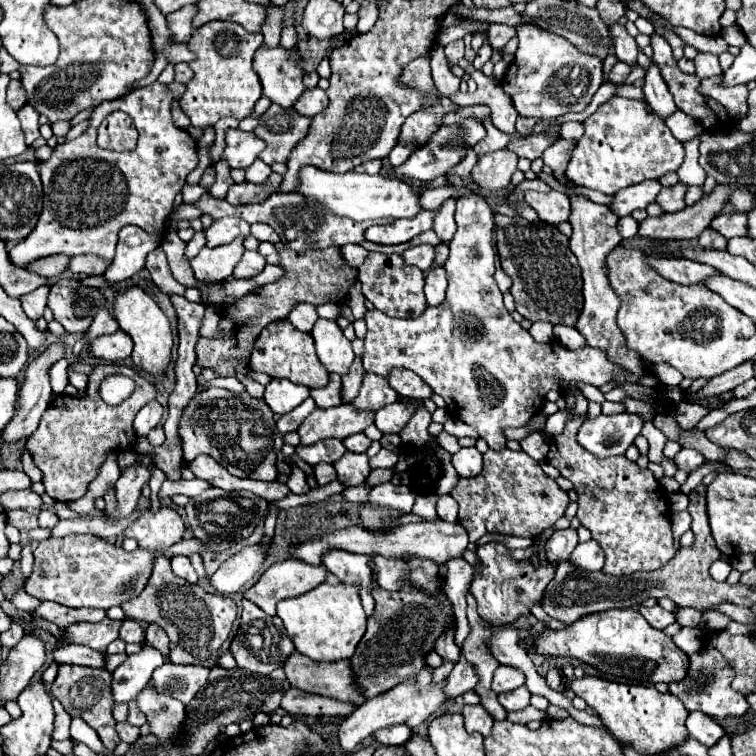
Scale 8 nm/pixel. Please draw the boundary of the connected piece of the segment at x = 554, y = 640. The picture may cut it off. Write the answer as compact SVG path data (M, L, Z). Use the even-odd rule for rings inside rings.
M636 608L608 610L608 612L598 612L598 614L584 616L584 618L576 620L572 626L566 626L564 630L546 630L546 632L542 632L538 638L534 638L534 644L536 644L536 650L540 654L578 658L586 664L596 666L604 674L618 676L618 678L626 676L628 680L634 680L634 682L640 682L640 684L646 684L648 680L652 684L656 684L656 682L672 684L672 682L682 682L688 676L688 654L682 652L670 636L666 636L664 632L652 628Z

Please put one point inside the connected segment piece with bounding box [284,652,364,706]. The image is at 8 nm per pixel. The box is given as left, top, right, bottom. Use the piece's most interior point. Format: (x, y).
(334, 679)

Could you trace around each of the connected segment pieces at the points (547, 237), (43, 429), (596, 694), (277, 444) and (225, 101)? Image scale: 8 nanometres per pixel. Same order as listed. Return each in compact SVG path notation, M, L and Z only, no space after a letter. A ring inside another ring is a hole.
M504 216L504 226L496 226L496 246L498 246L498 256L502 270L510 276L512 288L510 294L514 296L516 310L536 322L536 320L546 320L550 324L566 324L574 326L576 318L582 310L582 270L578 266L576 256L568 248L568 238L558 230L558 226L544 224L544 222L528 222L520 216Z
M104 364L104 370L96 368L92 372L86 398L68 396L68 394L56 396L52 404L44 410L38 430L26 442L26 448L32 454L34 464L42 470L42 484L46 488L46 494L58 502L72 502L82 498L88 490L88 484L98 476L98 468L104 462L106 452L118 450L118 448L122 452L132 450L132 442L136 442L132 420L146 402L154 400L154 396L156 396L156 388L150 380L146 380L136 370L118 366L118 364ZM112 374L130 376L136 384L130 398L126 398L118 406L106 404L98 392L102 380Z
M598 676L572 678L570 688L576 696L580 696L590 708L598 712L610 734L624 744L632 744L642 754L660 754L668 750L668 746L676 746L676 742L684 742L686 718L688 712L684 704L674 698L670 692L660 694L654 686L630 686L620 682L610 682Z
M210 388L202 396L196 396L190 402L190 406L184 410L184 416L180 420L180 438L182 438L182 450L184 450L186 462L192 462L192 458L196 458L198 454L210 454L212 458L216 458L216 462L226 466L230 474L238 478L254 478L254 480L276 480L278 478L276 458L284 444L282 434L276 430L274 414L268 408L268 404L264 400L252 398L248 392L232 394L222 388Z
M208 22L194 30L188 40L188 48L196 54L196 60L188 64L194 78L186 84L186 92L180 100L180 108L190 118L192 126L206 128L224 116L242 120L252 112L256 100L262 96L260 78L252 68L252 58L260 44L262 34L246 32L236 22Z

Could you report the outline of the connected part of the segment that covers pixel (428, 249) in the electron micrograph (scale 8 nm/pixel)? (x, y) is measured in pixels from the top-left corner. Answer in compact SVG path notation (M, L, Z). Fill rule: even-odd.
M420 244L420 246L412 246L402 254L404 262L410 266L418 266L420 270L428 270L432 268L432 260L434 260L434 248L428 244Z

